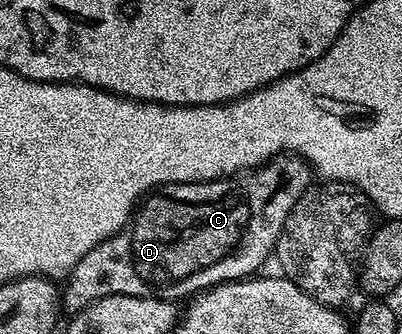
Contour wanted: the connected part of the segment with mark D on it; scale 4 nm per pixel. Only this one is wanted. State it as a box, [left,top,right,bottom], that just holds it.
[63,154,315,314]

